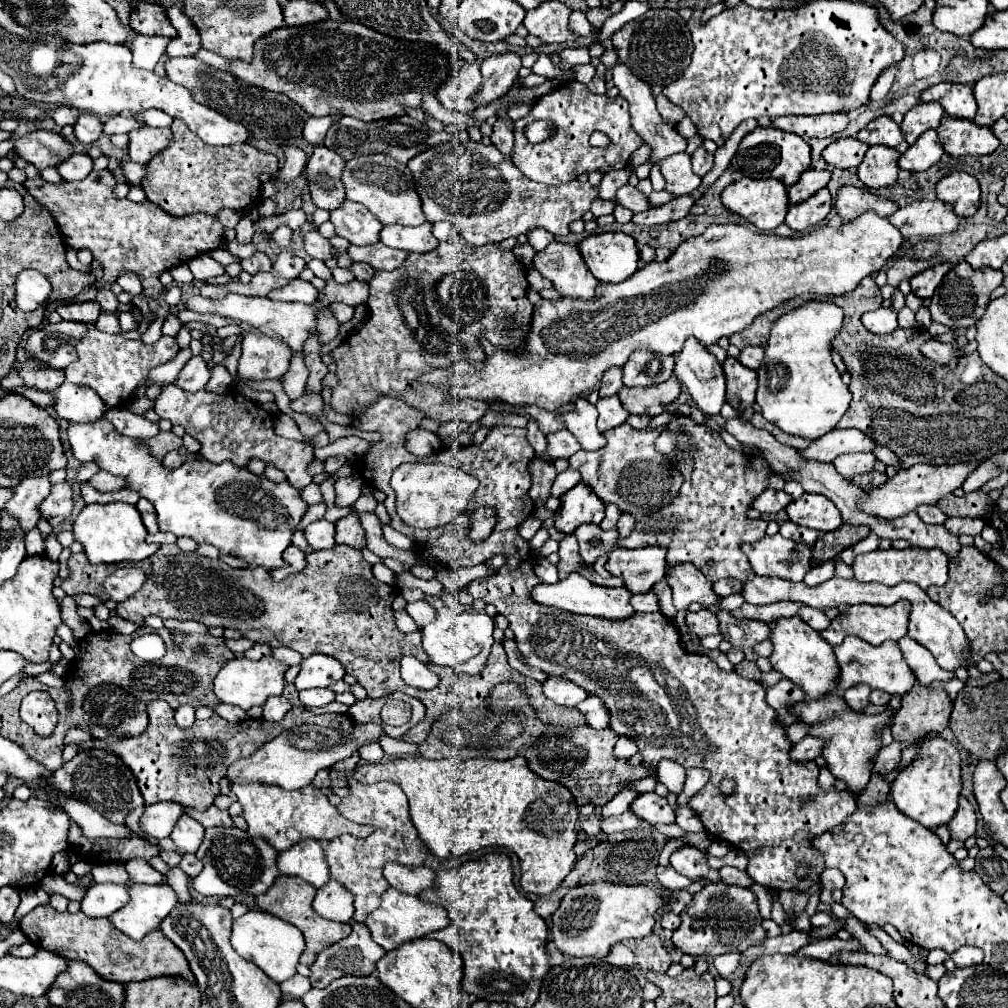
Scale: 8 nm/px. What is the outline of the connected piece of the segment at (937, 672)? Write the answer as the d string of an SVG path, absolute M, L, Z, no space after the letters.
M909 635L901 637L899 649L901 649L905 661L911 665L915 677L921 681L921 685L931 685L933 681L949 681L953 677L953 673L941 669L933 661L933 655L925 647L921 647L913 639L909 639Z

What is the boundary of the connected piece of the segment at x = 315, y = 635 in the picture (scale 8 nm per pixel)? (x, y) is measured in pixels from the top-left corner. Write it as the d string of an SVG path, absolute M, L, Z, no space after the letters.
M161 545L155 555L139 563L131 563L145 571L145 585L133 593L127 601L127 619L143 625L139 617L157 615L161 619L179 621L199 621L207 627L233 627L239 629L247 639L255 643L275 643L269 647L289 647L303 657L313 653L323 653L337 659L347 673L357 677L357 683L367 691L371 699L387 697L395 691L403 691L423 701L427 707L425 719L419 721L411 731L407 731L401 741L421 743L431 729L431 723L447 713L449 709L461 709L469 715L473 723L479 723L487 709L485 699L489 691L503 681L523 683L529 703L535 707L537 717L543 723L555 723L563 727L583 725L583 717L573 707L553 705L543 691L541 683L521 673L513 671L507 663L507 655L501 643L493 645L485 669L473 677L461 677L449 667L431 665L431 669L441 677L439 687L431 691L419 691L405 685L399 675L399 661L403 655L413 655L419 661L429 663L429 655L421 645L421 633L403 633L395 625L391 603L397 589L377 581L371 573L371 565L363 559L359 549L347 545L335 545L327 551L309 553L307 567L301 573L289 575L275 583L267 569L249 567L233 569L223 561L211 561L199 553L185 553L177 545Z

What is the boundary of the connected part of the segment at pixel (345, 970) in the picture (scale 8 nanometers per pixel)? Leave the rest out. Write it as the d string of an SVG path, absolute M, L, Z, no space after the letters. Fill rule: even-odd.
M353 921L351 923L353 927L353 933L345 939L341 939L339 943L331 945L329 949L325 949L321 953L321 957L317 957L317 961L309 967L311 969L311 985L317 987L317 989L323 989L327 987L333 979L337 977L343 977L343 975L357 975L357 977L367 977L367 975L373 975L375 973L375 963L385 955L383 947L379 947L373 939L371 939L371 933L369 929L363 925L363 923L357 923ZM353 947L353 949L351 949Z

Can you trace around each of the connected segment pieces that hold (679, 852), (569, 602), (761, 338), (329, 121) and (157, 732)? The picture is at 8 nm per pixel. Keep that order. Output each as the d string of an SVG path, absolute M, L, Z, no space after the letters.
M681 845L679 849L675 849L671 853L669 861L671 861L671 867L677 873L681 873L681 875L685 875L693 881L695 879L707 879L711 883L719 881L719 875L713 873L709 869L709 865L705 863L705 855L701 851L697 851L695 847L691 847L691 845Z
M571 573L567 579L557 581L553 585L539 583L531 589L531 597L533 597L533 601L537 601L541 605L551 605L551 607L557 607L561 611L593 615L593 617L605 617L605 619L625 619L625 617L631 617L635 613L631 603L629 603L631 593L625 587L593 585L589 579L585 579L579 573Z
M789 299L787 305L779 305L779 307L773 309L771 313L761 313L747 329L743 329L741 333L735 333L733 337L729 337L729 341L731 341L735 347L739 347L739 349L745 349L745 347L749 347L749 345L765 345L767 335L769 335L769 327L771 327L769 323L773 323L777 315L781 317L781 313L787 313L787 311L793 309L795 305L801 305L801 301L799 301L799 303L791 303L791 299Z
M309 117L303 127L305 141L313 143L313 145L323 145L325 133L333 125L333 121L335 121L335 117Z
M151 701L147 705L149 725L145 733L137 737L125 737L121 741L97 741L91 739L87 743L77 743L79 751L87 749L101 749L109 753L117 753L121 761L131 769L137 779L139 791L145 799L145 805L153 805L157 801L175 801L183 807L193 809L207 809L215 795L219 793L219 781L225 777L229 765L241 757L253 755L263 743L275 739L281 731L303 725L303 723L317 723L323 727L333 727L339 733L351 733L355 723L349 713L327 713L327 715L313 715L305 707L293 707L289 713L279 721L261 721L261 719L245 719L241 723L229 723L221 717L209 717L203 721L195 721L189 729L177 727L173 719L173 709L165 701Z

